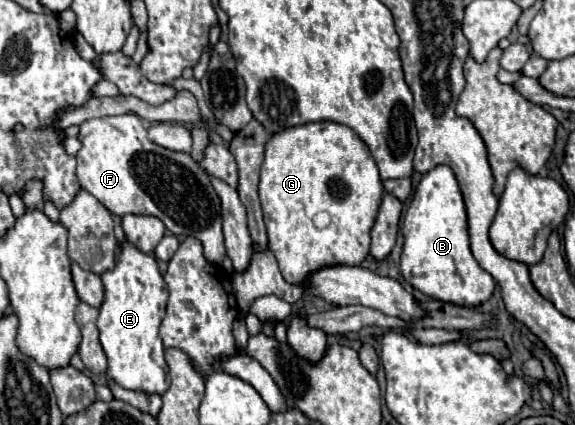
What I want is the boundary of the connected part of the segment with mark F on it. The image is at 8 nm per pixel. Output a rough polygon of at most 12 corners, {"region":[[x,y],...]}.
{"region":[[138,115],[80,125],[78,181],[222,265],[220,199]]}

